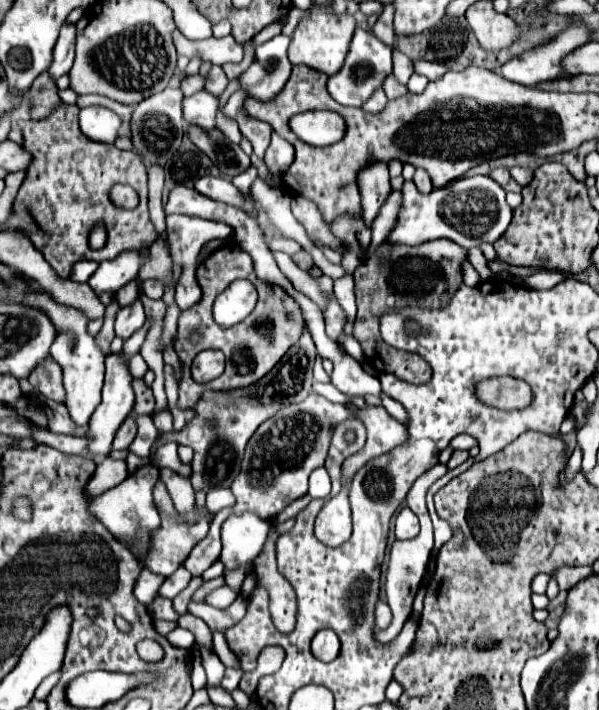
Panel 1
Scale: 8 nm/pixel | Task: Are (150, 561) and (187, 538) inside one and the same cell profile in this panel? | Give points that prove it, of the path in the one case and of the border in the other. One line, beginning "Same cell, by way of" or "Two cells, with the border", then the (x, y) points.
Same cell, by way of (165, 545)

